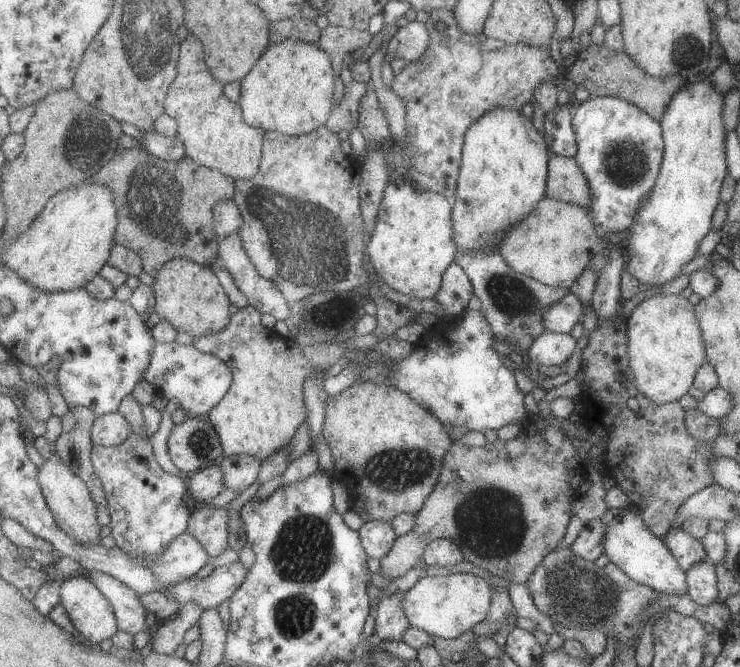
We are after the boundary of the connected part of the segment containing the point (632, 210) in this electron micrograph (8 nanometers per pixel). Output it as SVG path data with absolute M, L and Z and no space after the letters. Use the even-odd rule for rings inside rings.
M603 96L589 98L577 106L573 112L572 128L577 142L574 160L583 170L594 197L592 206L587 209L587 212L591 215L601 240L607 241L605 232L630 229L641 202L649 194L649 188L653 188L655 184L664 150L661 124L653 120L651 116L647 116L637 106L621 98Z

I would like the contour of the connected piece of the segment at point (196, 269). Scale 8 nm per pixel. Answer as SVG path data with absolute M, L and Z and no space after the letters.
M177 257L165 264L154 278L153 307L164 320L169 320L177 331L188 333L191 337L207 337L222 332L231 324L231 300L219 282L217 274L193 260Z

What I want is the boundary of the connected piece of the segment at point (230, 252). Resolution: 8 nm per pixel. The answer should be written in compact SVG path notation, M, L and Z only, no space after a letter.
M240 232L221 239L219 258L223 267L231 274L234 284L247 298L248 305L257 308L261 314L272 315L277 321L287 320L291 316L291 304L285 299L285 294L279 290L277 283L261 276L245 251Z

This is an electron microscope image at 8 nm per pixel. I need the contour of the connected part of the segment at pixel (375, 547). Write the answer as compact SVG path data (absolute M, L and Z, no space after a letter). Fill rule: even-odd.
M367 521L359 532L368 556L378 559L379 562L393 551L393 546L398 540L391 521Z

